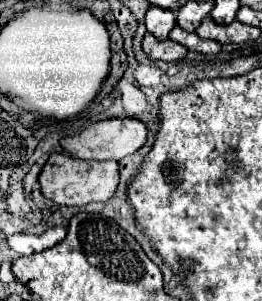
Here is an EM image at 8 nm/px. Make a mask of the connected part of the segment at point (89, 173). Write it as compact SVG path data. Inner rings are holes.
M65 152L51 154L39 174L41 194L59 206L85 206L89 202L105 202L113 196L113 192L117 192L117 180L119 180L119 164L115 160L85 162L71 158Z

